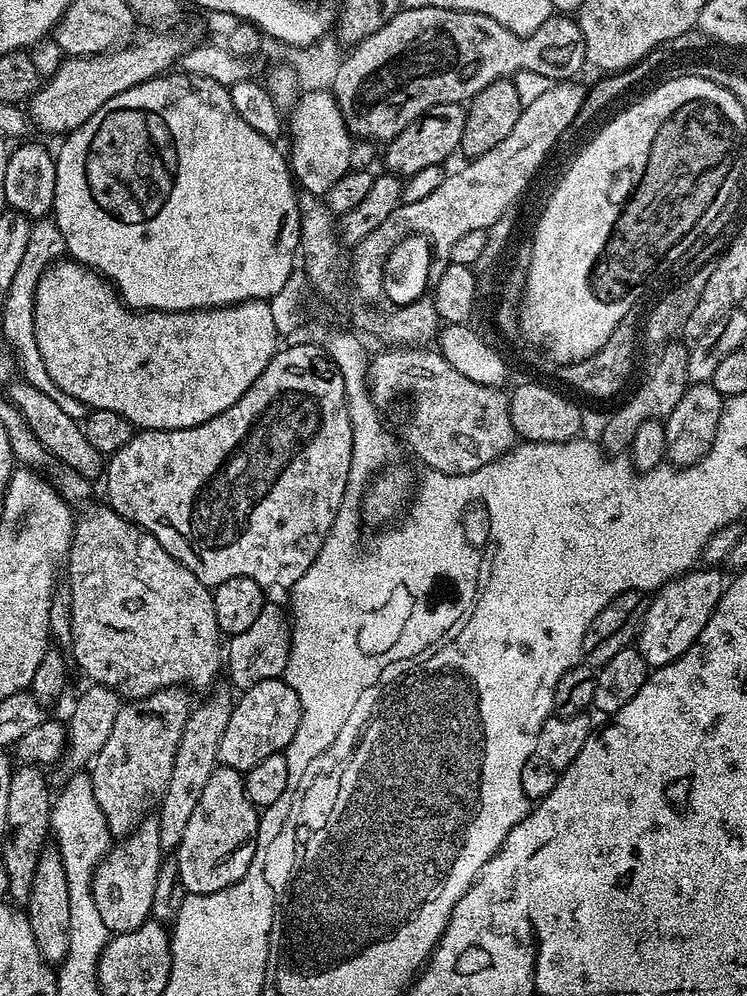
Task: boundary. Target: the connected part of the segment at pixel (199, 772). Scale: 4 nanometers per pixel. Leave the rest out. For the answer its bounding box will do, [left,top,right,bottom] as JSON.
[158,691,234,850]

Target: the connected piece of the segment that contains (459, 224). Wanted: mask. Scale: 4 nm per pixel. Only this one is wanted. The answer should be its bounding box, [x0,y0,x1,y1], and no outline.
[382,82,585,284]

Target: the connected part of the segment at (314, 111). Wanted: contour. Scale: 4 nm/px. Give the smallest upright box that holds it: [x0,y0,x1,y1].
[286,89,354,197]

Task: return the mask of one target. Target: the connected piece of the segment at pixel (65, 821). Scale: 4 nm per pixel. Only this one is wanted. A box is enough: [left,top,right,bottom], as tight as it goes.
[51,770,110,877]

